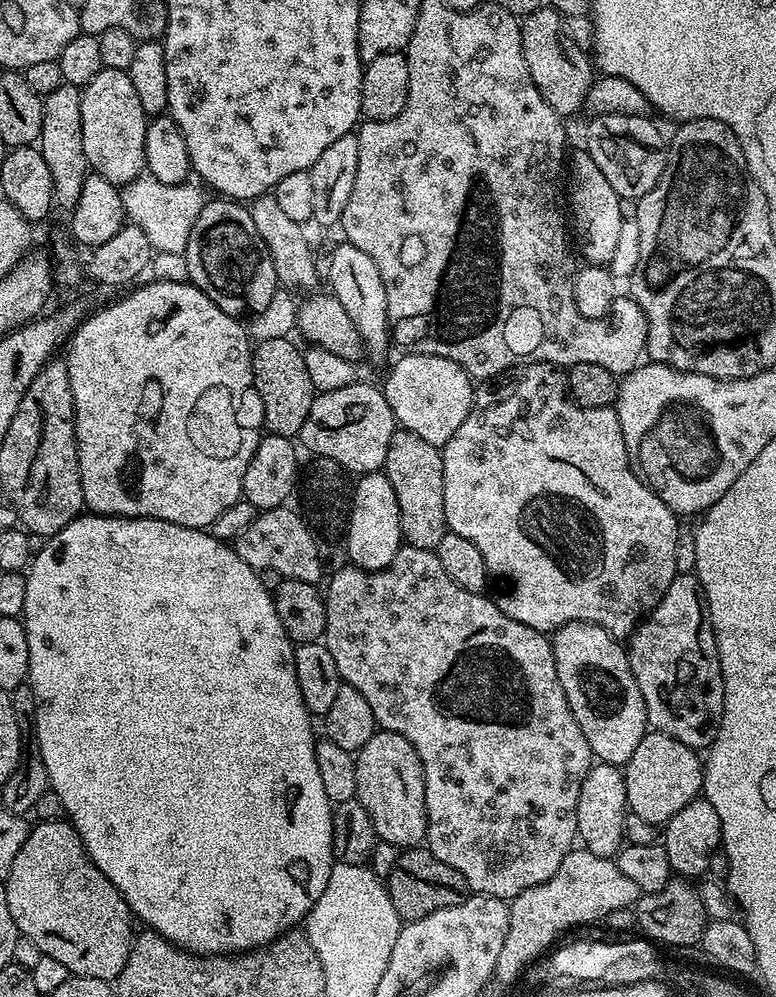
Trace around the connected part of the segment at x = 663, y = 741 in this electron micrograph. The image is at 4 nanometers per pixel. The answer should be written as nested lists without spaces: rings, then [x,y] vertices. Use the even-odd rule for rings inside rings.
[[[655,730],[645,732],[642,742],[634,754],[622,766],[626,782],[628,810],[646,818],[646,822],[657,826],[668,823],[682,806],[701,795],[704,786],[704,765],[697,749],[686,746],[674,738]]]

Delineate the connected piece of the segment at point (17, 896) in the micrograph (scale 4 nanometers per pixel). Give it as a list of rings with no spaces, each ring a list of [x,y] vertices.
[[[67,819],[39,821],[29,831],[26,842],[22,842],[22,850],[18,850],[14,862],[8,867],[6,879],[8,881],[3,881],[2,886],[6,890],[6,906],[10,906],[10,918],[14,918],[17,933],[30,938],[30,942],[38,946],[41,956],[62,962],[71,975],[115,981],[122,966],[126,966],[126,958],[132,949],[132,910],[110,878],[94,866],[80,836]]]

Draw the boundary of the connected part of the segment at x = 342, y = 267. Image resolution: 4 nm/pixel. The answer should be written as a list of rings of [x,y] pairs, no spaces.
[[[340,242],[328,260],[328,284],[332,287],[329,288],[331,295],[336,296],[338,302],[342,302],[354,326],[358,326],[365,353],[369,357],[382,355],[390,348],[390,333],[386,310],[386,286],[382,286],[382,278],[378,274],[378,266],[374,266],[374,258],[370,258],[366,250],[358,250],[358,246]]]

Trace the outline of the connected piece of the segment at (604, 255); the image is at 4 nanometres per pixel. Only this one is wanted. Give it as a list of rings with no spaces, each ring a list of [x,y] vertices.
[[[580,150],[573,156],[571,153],[570,180],[571,176],[572,197],[568,200],[567,211],[570,213],[570,228],[574,233],[579,255],[584,255],[583,259],[587,263],[607,266],[614,258],[614,245],[618,243],[618,234],[622,231],[622,222],[626,218],[626,212],[620,209],[622,199],[614,186],[606,182],[606,174],[602,174],[602,170],[586,150]]]

